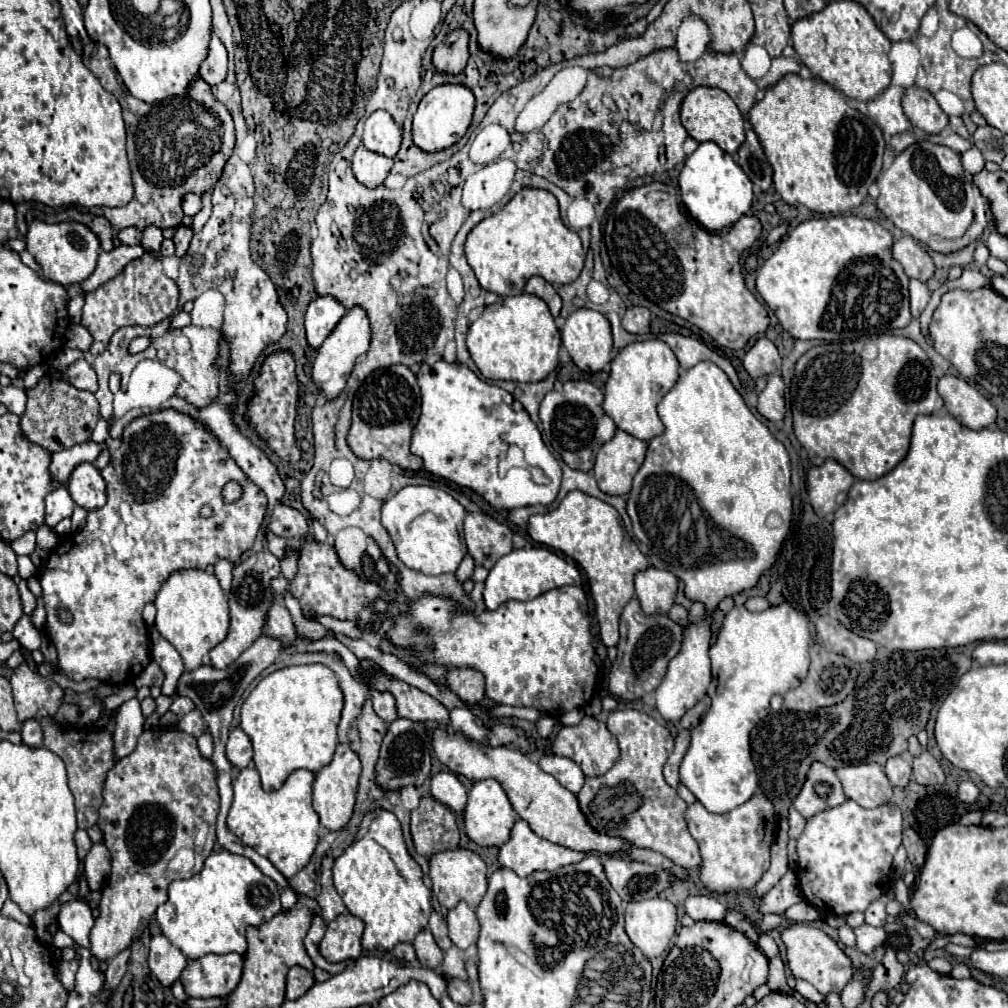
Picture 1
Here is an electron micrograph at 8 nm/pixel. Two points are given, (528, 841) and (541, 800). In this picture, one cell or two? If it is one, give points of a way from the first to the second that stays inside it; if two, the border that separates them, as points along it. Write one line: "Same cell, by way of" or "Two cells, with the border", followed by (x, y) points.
Two cells, with the border (516, 818), (525, 820), (538, 836), (554, 842), (554, 844), (560, 844), (560, 846), (570, 848), (570, 850), (589, 853)

